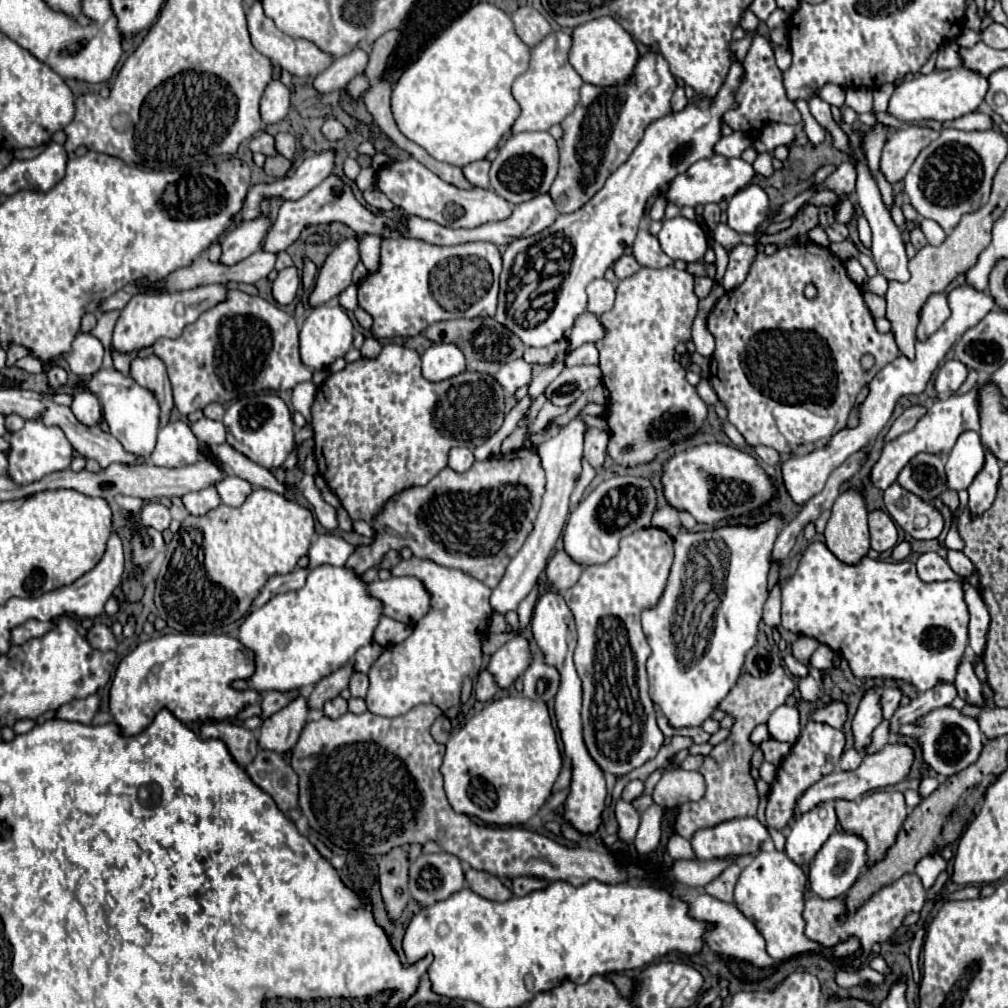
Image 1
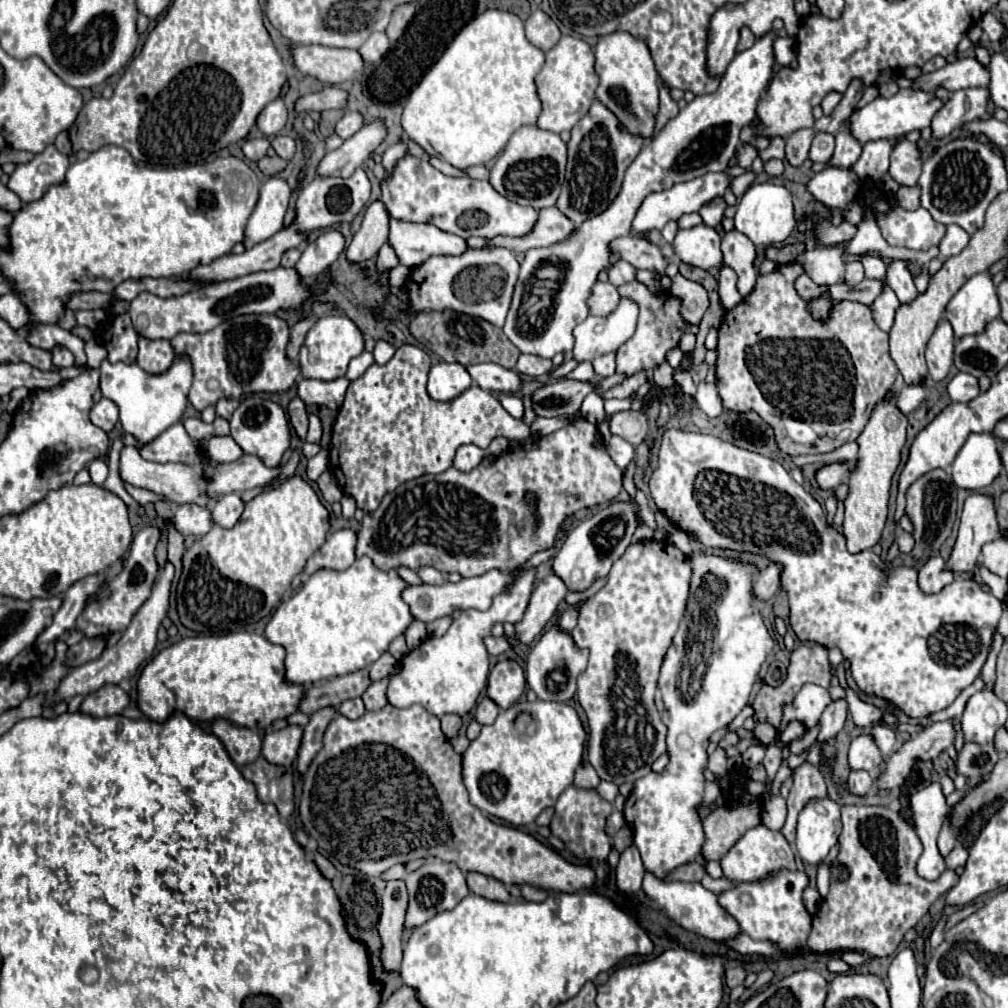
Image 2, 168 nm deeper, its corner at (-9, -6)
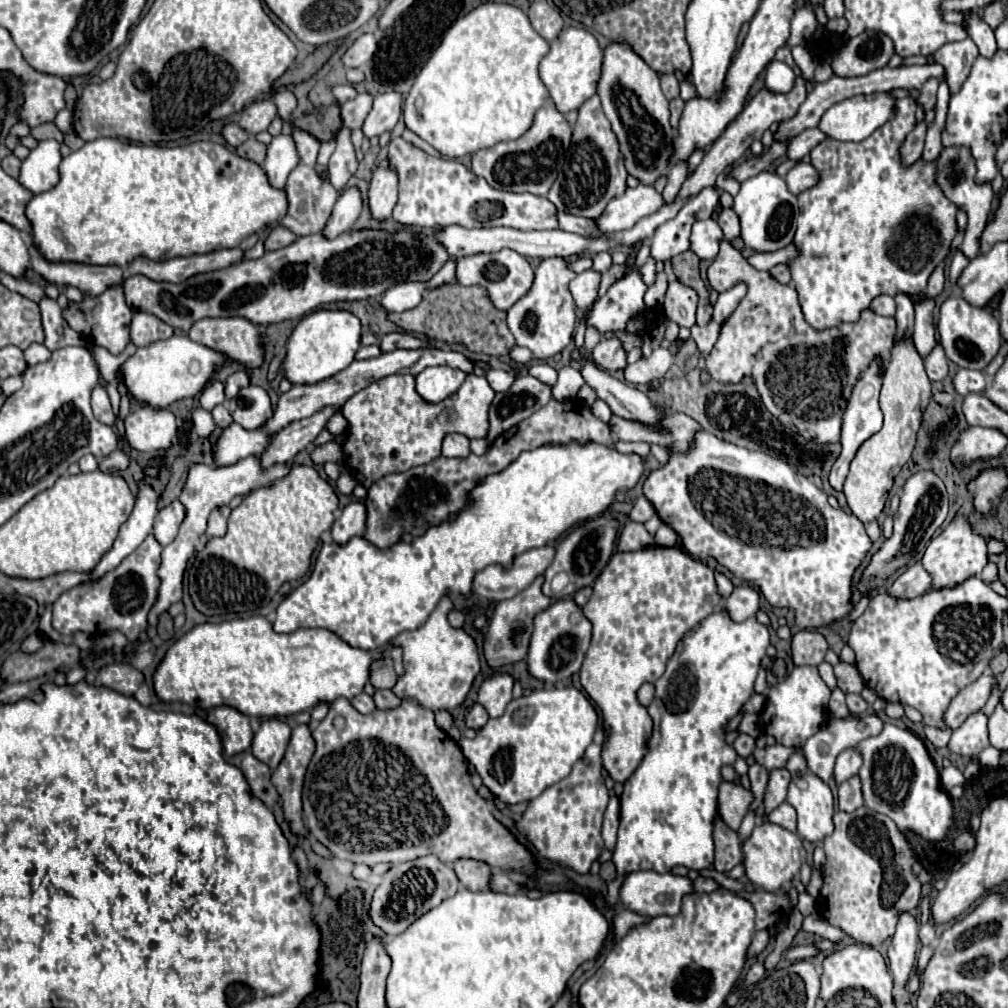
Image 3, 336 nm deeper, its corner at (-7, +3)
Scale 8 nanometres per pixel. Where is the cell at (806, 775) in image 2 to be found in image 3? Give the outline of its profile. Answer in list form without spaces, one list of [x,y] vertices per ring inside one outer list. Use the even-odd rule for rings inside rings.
[[[780,804],[780,806],[768,816],[768,820],[770,820],[772,824],[778,824],[778,826],[790,830],[790,832],[796,832],[796,816],[792,816],[792,806],[788,806],[788,804]]]

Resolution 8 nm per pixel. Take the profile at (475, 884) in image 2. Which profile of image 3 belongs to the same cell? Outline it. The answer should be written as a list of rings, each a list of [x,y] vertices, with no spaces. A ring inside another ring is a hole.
[[[458,860],[454,862],[454,872],[460,884],[468,890],[486,890],[490,880],[490,866],[478,860]]]

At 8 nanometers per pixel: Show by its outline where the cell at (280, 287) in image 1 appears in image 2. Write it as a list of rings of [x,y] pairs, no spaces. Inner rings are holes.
[[[330,229],[318,235],[314,241],[306,245],[300,261],[296,263],[296,271],[300,279],[304,283],[310,279],[316,279],[322,271],[326,271],[336,261],[342,249],[344,249],[344,237],[338,231]]]

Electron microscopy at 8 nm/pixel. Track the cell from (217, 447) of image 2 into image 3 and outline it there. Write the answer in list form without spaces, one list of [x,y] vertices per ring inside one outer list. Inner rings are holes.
[[[194,408],[192,410],[192,422],[194,422],[194,430],[198,436],[202,438],[208,438],[210,432],[216,428],[214,420],[212,420],[212,414],[204,408]]]

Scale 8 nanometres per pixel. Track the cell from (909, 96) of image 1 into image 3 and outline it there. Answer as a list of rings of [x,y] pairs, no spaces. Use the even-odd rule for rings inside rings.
[[[890,94],[854,96],[830,106],[820,118],[818,128],[834,140],[860,142],[894,116]]]

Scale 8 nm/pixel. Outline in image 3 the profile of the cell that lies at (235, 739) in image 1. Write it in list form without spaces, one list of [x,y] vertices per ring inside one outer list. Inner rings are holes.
[[[218,706],[208,712],[206,720],[218,730],[226,756],[232,756],[250,748],[254,734],[252,734],[248,716],[240,714],[230,706]]]

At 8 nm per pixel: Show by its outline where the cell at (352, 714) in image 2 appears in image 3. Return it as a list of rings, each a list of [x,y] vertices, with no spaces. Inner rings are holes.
[[[366,692],[358,694],[358,696],[352,700],[352,706],[354,706],[358,712],[362,712],[362,714],[370,714],[370,712],[374,712],[374,710],[376,710],[372,696],[368,696]]]

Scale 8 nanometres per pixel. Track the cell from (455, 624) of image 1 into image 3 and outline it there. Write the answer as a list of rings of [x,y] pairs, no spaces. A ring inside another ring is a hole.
[[[440,604],[426,624],[416,630],[402,632],[394,638],[394,644],[402,646],[403,666],[406,674],[398,678],[394,694],[402,700],[416,700],[428,710],[452,710],[460,706],[472,688],[476,674],[480,672],[480,656],[474,640],[460,628],[452,628],[446,620],[448,604]]]

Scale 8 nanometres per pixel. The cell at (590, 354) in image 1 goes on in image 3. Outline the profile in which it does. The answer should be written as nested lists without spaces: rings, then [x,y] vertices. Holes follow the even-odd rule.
[[[602,338],[596,348],[592,350],[592,358],[594,362],[608,370],[608,372],[616,372],[616,370],[624,370],[628,366],[626,362],[626,350],[622,346],[622,340],[620,338]]]

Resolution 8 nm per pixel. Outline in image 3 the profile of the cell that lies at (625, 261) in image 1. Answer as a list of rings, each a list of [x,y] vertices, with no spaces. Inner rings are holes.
[[[600,252],[600,254],[596,254],[596,256],[592,258],[592,270],[600,272],[600,274],[606,272],[610,266],[612,266],[612,258],[610,258],[608,252]]]

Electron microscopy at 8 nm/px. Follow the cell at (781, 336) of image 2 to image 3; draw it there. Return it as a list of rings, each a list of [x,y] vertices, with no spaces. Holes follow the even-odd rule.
[[[728,242],[720,244],[720,252],[710,264],[706,272],[709,286],[716,292],[724,292],[744,282],[748,292],[738,304],[736,312],[722,324],[718,342],[714,344],[710,356],[706,358],[706,368],[710,376],[718,382],[740,382],[744,376],[754,376],[756,388],[764,400],[764,406],[772,416],[776,416],[784,426],[796,428],[804,438],[816,440],[818,444],[838,442],[840,440],[840,424],[850,392],[862,370],[876,358],[890,358],[890,350],[894,344],[896,322],[894,318],[882,318],[872,310],[864,310],[860,320],[854,324],[842,324],[838,328],[828,328],[824,332],[816,332],[802,316],[798,294],[792,286],[778,284],[768,272],[758,272],[752,268],[746,258]]]

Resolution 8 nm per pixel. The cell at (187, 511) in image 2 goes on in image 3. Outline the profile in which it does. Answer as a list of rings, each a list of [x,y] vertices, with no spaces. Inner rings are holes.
[[[172,500],[168,506],[164,506],[156,514],[154,538],[160,542],[160,546],[166,546],[176,538],[178,528],[180,528],[180,524],[184,520],[184,514],[186,514],[186,510],[178,500]]]

